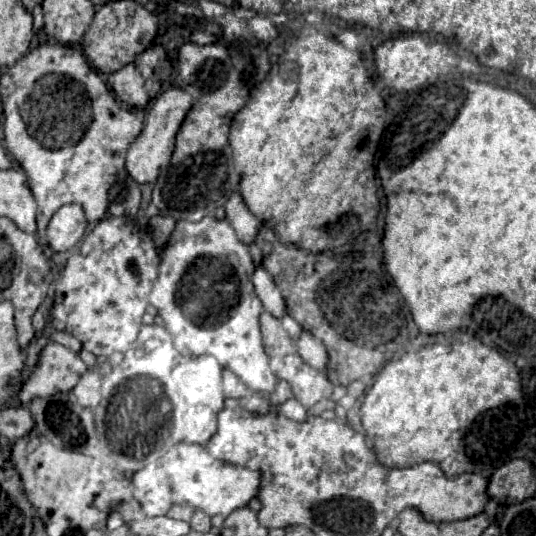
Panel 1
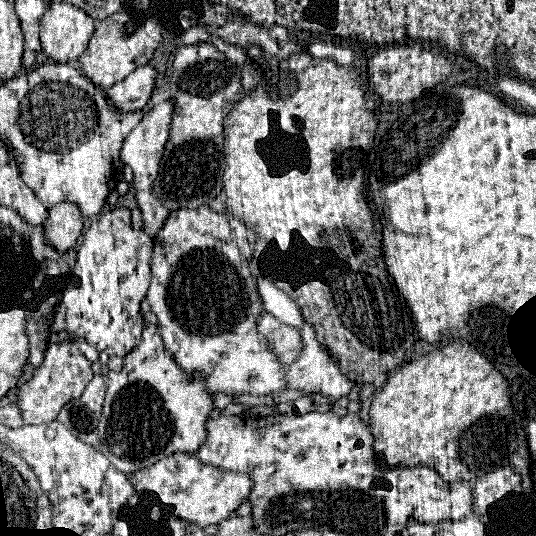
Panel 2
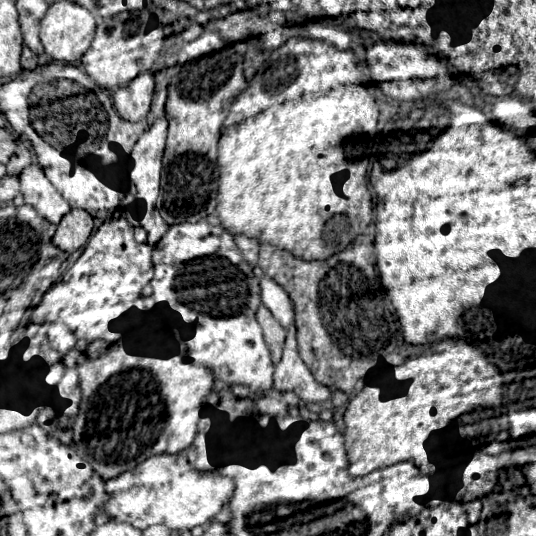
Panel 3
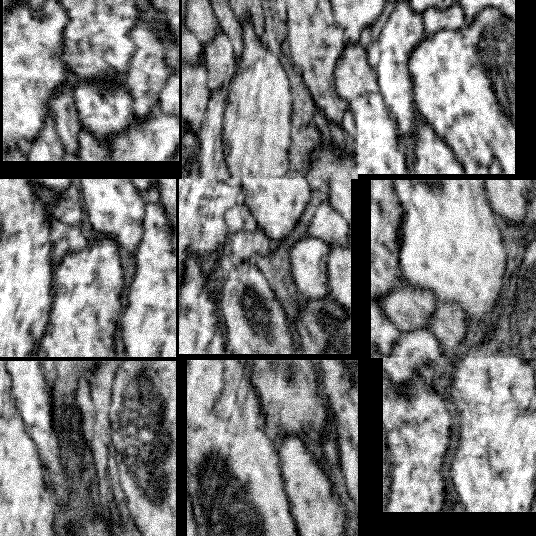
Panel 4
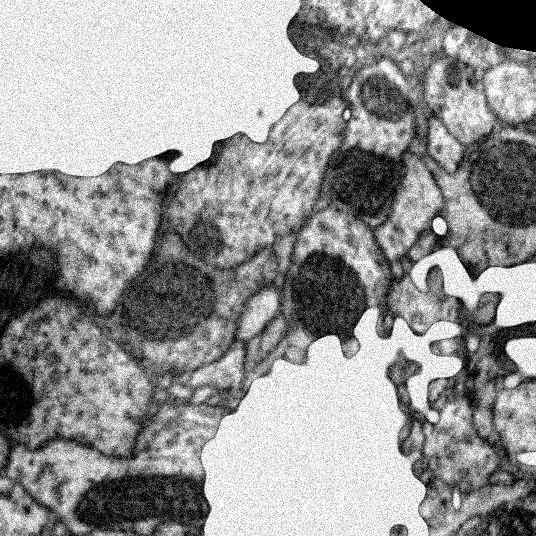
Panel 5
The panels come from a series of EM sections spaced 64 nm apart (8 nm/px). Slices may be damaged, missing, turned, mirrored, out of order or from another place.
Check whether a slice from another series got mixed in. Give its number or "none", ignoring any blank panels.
4

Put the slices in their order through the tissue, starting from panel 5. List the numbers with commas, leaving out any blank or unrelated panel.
5, 3, 2, 1

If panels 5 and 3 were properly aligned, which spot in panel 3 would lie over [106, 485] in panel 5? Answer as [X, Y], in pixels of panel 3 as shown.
[353, 508]

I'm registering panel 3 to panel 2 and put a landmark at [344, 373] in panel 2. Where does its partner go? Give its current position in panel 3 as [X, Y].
[319, 378]

